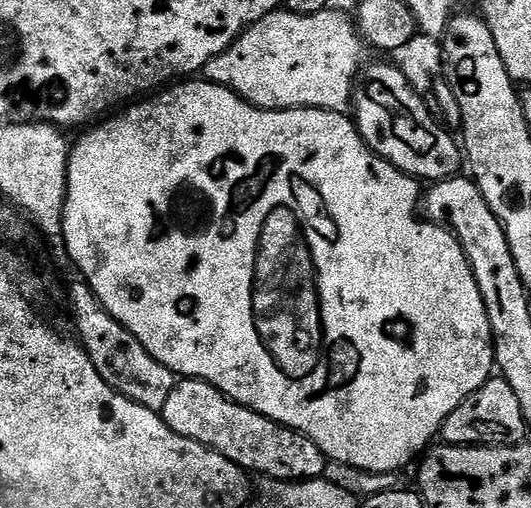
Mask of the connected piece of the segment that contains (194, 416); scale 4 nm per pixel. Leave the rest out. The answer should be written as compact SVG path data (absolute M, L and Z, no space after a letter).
M199 378L176 381L161 413L165 424L173 428L173 432L189 440L197 440L203 446L210 446L244 472L264 474L267 478L275 478L271 480L276 483L308 482L310 478L326 475L329 460L311 438L239 406Z

